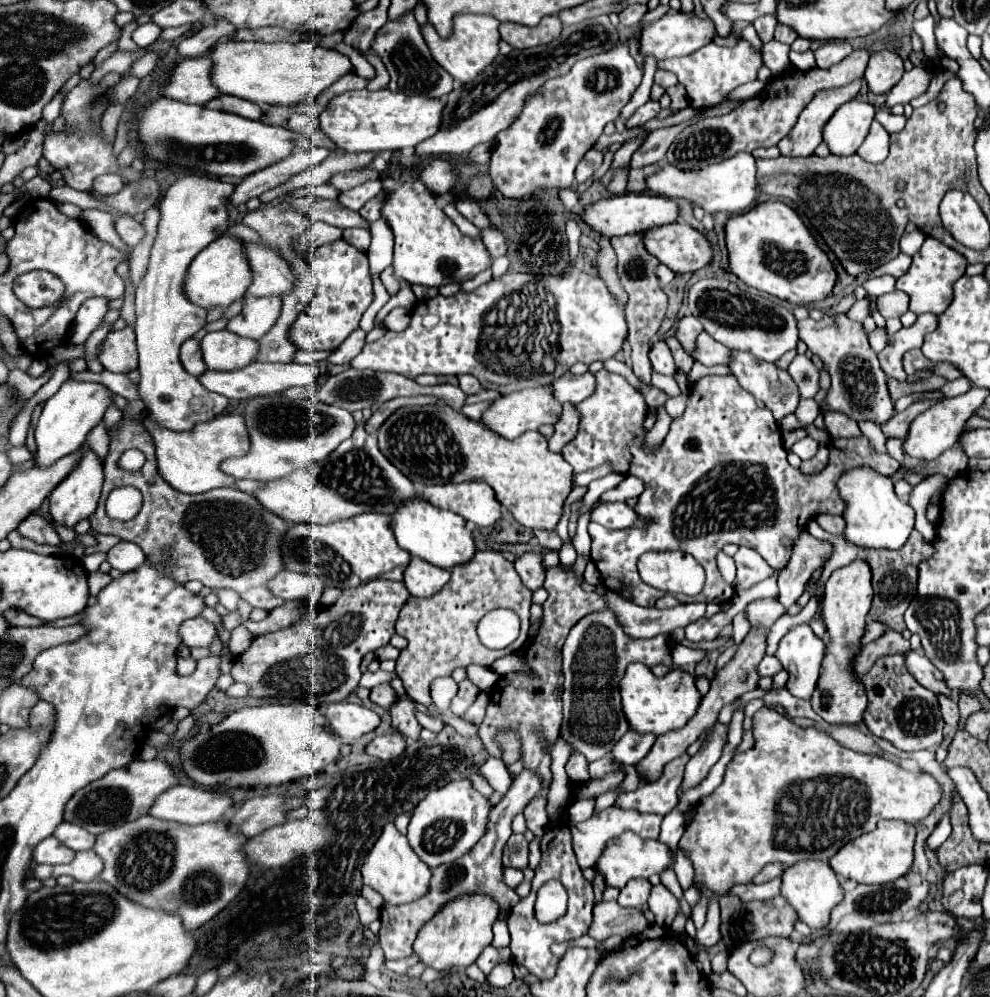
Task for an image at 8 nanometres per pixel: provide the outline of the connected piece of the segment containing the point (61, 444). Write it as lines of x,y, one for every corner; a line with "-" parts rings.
66,380
62,388
44,404
44,410
36,424
36,452
34,452
34,464
40,468
48,468
62,456
68,456
82,448
86,434
102,420
106,406
112,402
112,392
106,390
106,386
96,382
74,382

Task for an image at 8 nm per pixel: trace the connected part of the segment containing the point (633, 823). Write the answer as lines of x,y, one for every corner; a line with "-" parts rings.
612,804
610,808
606,808
602,812
594,812
588,820
572,824
570,826
572,846
574,846
574,852
576,852
580,868
590,868
590,866
593,866
596,860
598,860
602,848
606,848
606,842
610,838
614,838
614,836
620,836
626,830
630,830
630,832
642,836
642,838
658,838
662,818
664,816
658,816
658,814
640,814
640,812
634,812
634,810
622,810
622,808
616,808
616,804

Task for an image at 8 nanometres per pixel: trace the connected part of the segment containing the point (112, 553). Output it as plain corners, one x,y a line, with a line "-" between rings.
118,542
106,554
106,560
110,562
110,566
120,572
136,570
144,562
144,558
146,556
144,556
142,548
138,548
138,544
134,544
134,542

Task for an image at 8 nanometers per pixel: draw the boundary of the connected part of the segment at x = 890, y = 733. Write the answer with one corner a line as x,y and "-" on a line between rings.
902,654
880,656
868,670
868,674
860,676
858,680
864,684
868,694
864,724
874,736
888,740
892,746
904,752
936,748
942,742
944,720
938,708
938,696
928,688
922,688
922,684
918,684
914,676
906,672

